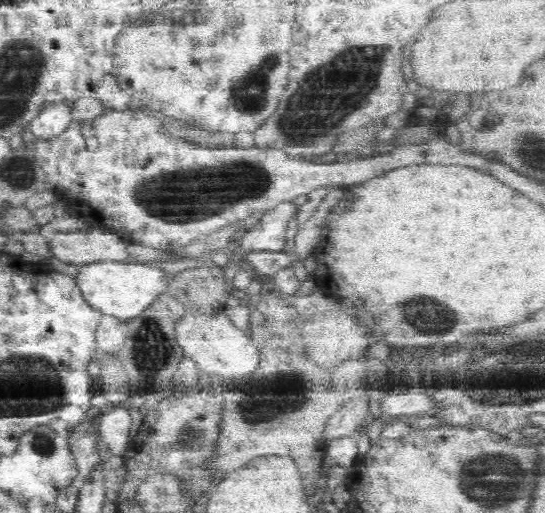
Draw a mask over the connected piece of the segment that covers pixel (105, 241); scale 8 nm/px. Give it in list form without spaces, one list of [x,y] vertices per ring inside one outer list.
[[[91,228],[89,230],[74,230],[71,232],[57,231],[50,241],[47,241],[50,255],[58,262],[71,264],[85,264],[91,261],[109,259],[113,261],[128,261],[131,258],[128,252],[128,242],[115,232],[104,228]]]

